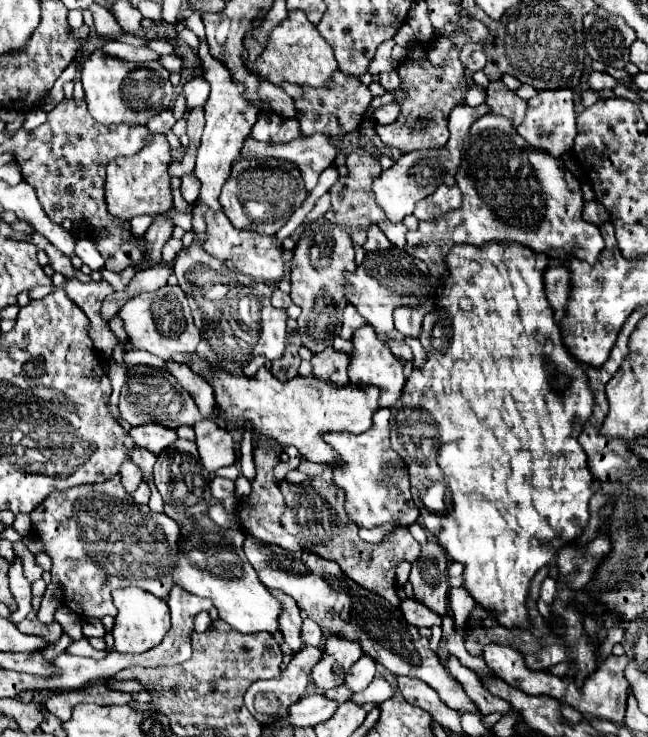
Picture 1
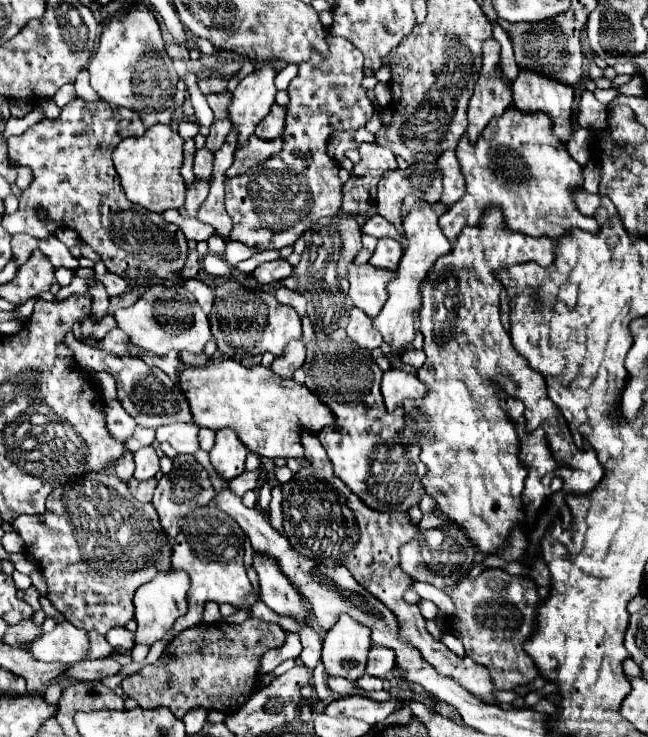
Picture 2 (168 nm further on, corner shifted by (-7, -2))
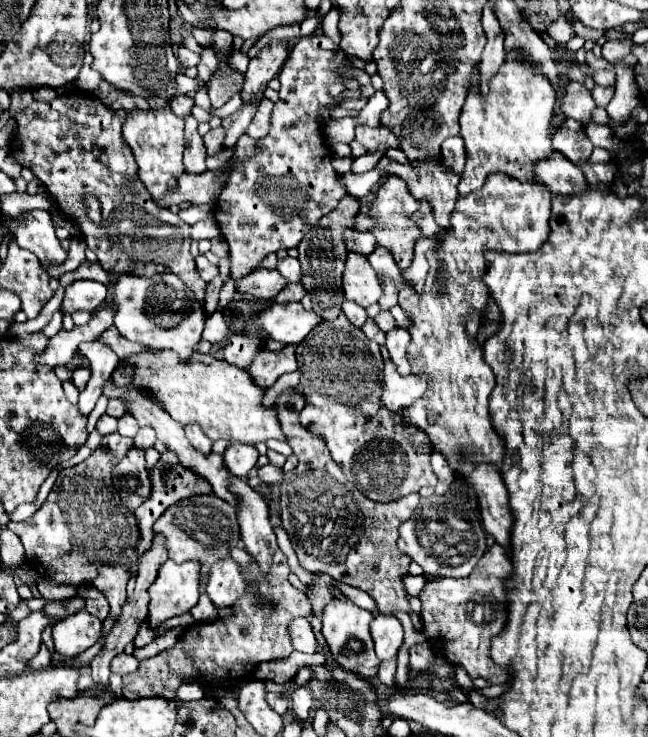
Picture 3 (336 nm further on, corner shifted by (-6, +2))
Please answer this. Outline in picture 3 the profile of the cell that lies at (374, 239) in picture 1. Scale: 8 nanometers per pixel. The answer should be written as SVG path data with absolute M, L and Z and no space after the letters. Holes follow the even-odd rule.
M377 246L369 256L367 256L369 264L375 268L377 276L381 278L383 284L383 296L379 298L379 306L381 310L389 310L393 306L397 306L397 284L403 282L401 278L401 270L395 262L395 258L391 256L391 252L383 246Z

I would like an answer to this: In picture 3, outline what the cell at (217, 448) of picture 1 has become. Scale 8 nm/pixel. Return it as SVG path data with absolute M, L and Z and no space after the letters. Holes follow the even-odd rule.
M231 440L223 454L223 464L231 474L239 478L247 478L249 470L257 464L257 458L259 458L259 452L255 450L255 446Z

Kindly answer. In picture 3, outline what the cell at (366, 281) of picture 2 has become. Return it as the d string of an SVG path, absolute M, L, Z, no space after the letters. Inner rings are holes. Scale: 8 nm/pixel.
M347 254L347 266L343 272L343 294L347 300L369 308L383 294L379 278L365 256Z

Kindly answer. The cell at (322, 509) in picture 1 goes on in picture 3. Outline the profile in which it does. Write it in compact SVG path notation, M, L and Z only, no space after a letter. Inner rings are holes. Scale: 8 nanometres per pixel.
M289 388L275 400L275 404L279 404L281 428L287 434L293 454L299 458L297 468L283 478L279 502L281 526L289 534L299 564L309 572L327 572L335 576L337 582L367 592L375 600L379 614L413 614L403 584L411 560L397 550L395 542L399 538L399 526L417 508L419 494L405 496L391 504L367 500L367 496L363 496L333 462L325 440L299 424L299 412L305 406L305 398L295 396L295 388ZM329 556L347 556L347 560L329 564Z

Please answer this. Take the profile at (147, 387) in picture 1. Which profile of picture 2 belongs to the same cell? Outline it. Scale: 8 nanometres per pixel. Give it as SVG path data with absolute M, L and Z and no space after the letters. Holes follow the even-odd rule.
M69 331L64 338L64 344L74 352L74 360L82 368L92 368L92 370L106 370L114 376L116 388L118 388L118 400L124 406L124 410L136 420L136 424L144 428L158 428L164 424L172 422L192 422L192 414L188 408L188 402L180 388L176 384L166 386L164 382L158 380L158 368L152 368L144 364L140 358L134 356L116 356L102 350L96 350L80 340L76 340L72 331Z

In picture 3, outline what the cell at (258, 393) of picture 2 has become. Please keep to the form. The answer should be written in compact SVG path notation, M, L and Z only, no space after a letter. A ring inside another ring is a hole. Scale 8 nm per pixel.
M147 350L129 356L135 364L135 378L131 386L137 390L149 390L169 412L169 416L181 424L197 422L211 440L239 440L243 444L267 442L271 438L287 440L277 418L277 406L263 406L265 390L257 386L247 370L241 370L225 360L195 354L181 362L171 350Z

